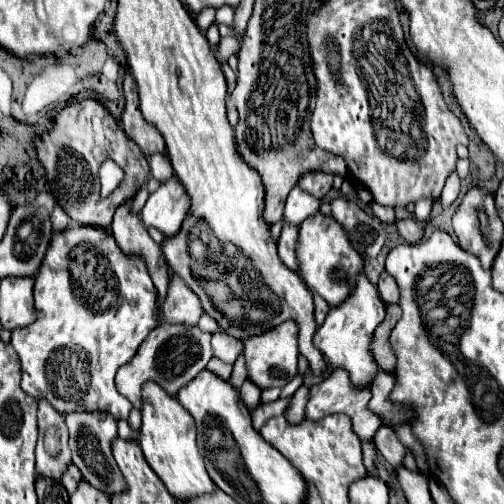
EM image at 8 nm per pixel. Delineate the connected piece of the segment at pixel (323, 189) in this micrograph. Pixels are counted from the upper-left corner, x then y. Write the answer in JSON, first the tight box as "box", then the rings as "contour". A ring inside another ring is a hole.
{"box":[298,172,332,198],"contour":[[[308,172],[308,174],[304,174],[304,176],[300,178],[298,186],[300,186],[300,190],[312,194],[314,198],[322,198],[322,196],[332,188],[330,176],[322,174],[322,172]]]}

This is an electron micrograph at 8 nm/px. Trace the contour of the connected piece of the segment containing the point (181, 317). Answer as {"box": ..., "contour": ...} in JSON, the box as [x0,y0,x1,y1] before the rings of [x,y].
{"box":[162,276,204,328],"contour":[[[172,276],[168,298],[162,306],[164,320],[170,324],[184,324],[188,328],[194,328],[202,314],[204,310],[198,296],[186,286],[184,280],[180,280],[178,276]]]}

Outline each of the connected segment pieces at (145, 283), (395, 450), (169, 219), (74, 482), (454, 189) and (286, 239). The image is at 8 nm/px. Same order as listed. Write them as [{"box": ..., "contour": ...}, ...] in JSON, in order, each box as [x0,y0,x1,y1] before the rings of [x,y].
[{"box":[12,228,158,420],"contour":[[[76,228],[76,230],[64,230],[64,232],[56,232],[52,236],[52,242],[48,246],[48,252],[42,260],[42,266],[36,274],[36,284],[34,284],[34,302],[36,302],[36,322],[24,328],[16,328],[12,330],[12,346],[18,354],[20,360],[20,370],[22,370],[22,390],[34,398],[46,398],[58,412],[66,414],[66,412],[74,412],[76,410],[76,402],[80,402],[82,410],[106,410],[110,412],[116,420],[118,418],[128,418],[128,412],[132,410],[132,404],[116,390],[114,384],[114,376],[116,370],[128,362],[128,358],[132,358],[132,354],[136,354],[136,346],[140,346],[140,342],[144,342],[144,338],[158,326],[158,306],[156,306],[156,288],[144,268],[144,262],[140,262],[140,258],[134,256],[124,256],[118,248],[118,244],[114,242],[112,234],[98,230],[98,228]]]},{"box":[374,424,404,466],"contour":[[[386,424],[380,426],[380,430],[376,430],[376,438],[374,444],[378,448],[378,452],[384,456],[384,460],[390,466],[400,466],[402,464],[402,456],[404,456],[404,446],[400,444],[400,440],[396,438],[394,430]]]},{"box":[140,176,190,236],"contour":[[[172,176],[170,180],[160,184],[156,192],[150,194],[148,202],[140,212],[140,218],[144,226],[154,226],[170,236],[178,232],[188,206],[190,200],[184,184],[176,176]]]},{"box":[62,464,80,494],"contour":[[[70,464],[68,470],[64,472],[64,478],[62,478],[64,488],[72,494],[76,490],[76,486],[78,486],[78,480],[80,480],[80,470],[76,470],[76,464]]]},{"box":[440,172,460,208],"contour":[[[452,172],[452,174],[448,176],[448,180],[446,180],[446,186],[444,186],[442,194],[440,194],[442,206],[444,206],[444,208],[450,206],[450,204],[458,198],[458,194],[460,194],[460,178],[458,178],[456,172]]]},{"box":[278,220,298,270],"contour":[[[282,220],[282,234],[278,238],[278,254],[282,258],[282,262],[292,268],[292,270],[298,270],[298,264],[296,264],[296,236],[298,236],[298,230],[294,224]]]}]

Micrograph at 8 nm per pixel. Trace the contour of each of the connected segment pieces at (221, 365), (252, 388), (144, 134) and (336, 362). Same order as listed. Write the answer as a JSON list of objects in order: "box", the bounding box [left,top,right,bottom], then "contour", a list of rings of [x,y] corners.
[{"box":[206,358,232,380],"contour":[[[212,358],[210,362],[208,362],[208,366],[206,366],[208,370],[212,370],[214,374],[218,374],[220,378],[224,378],[224,380],[228,380],[230,378],[230,372],[232,372],[232,366],[230,364],[226,364],[226,362],[222,362],[220,358]]]},{"box":[240,380,262,410],"contour":[[[246,380],[244,386],[240,388],[240,396],[244,398],[244,404],[246,404],[250,410],[256,410],[256,408],[262,404],[260,394],[262,394],[262,390],[260,390],[252,380]]]},{"box":[122,74,166,154],"contour":[[[130,74],[124,78],[124,112],[122,112],[122,128],[126,136],[138,144],[138,148],[146,154],[166,154],[166,146],[158,130],[154,130],[140,112],[140,98],[136,84]]]},{"box":[314,272,386,386],"contour":[[[360,272],[356,276],[356,286],[352,288],[352,294],[336,308],[330,308],[324,324],[316,330],[314,346],[324,354],[324,358],[332,368],[338,366],[346,368],[354,384],[366,386],[372,382],[372,376],[376,372],[374,358],[370,354],[370,340],[376,326],[384,320],[384,314],[386,314],[386,306],[380,300],[376,286],[368,280],[366,272]]]}]

